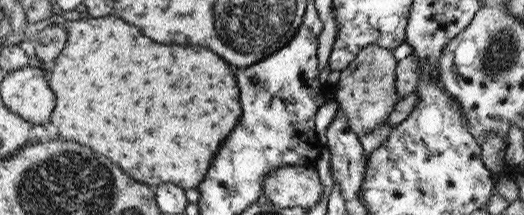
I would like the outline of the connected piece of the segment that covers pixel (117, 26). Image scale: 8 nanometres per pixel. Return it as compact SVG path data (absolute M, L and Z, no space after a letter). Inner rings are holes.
M118 16L91 17L77 22L61 20L68 28L67 50L51 71L52 88L59 96L53 122L67 140L81 142L121 164L129 176L143 184L170 182L188 191L197 188L219 150L219 144L233 130L241 116L239 88L227 62L201 46L157 44L141 34L137 26Z

